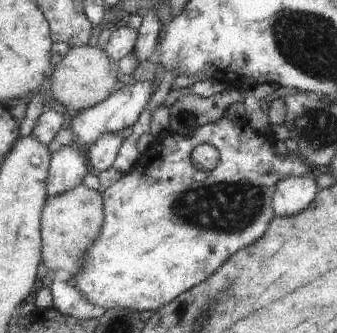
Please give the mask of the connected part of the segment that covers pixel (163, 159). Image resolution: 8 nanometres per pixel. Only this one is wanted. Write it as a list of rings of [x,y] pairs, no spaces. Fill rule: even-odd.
[[[219,117],[216,121],[198,126],[189,136],[178,135],[169,129],[161,132],[159,139],[149,148],[148,152],[145,152],[141,158],[138,159],[134,168],[129,173],[123,174],[116,183],[113,183],[102,192],[104,211],[106,214],[104,230],[100,238],[97,239],[96,243],[91,247],[91,251],[84,257],[84,268],[76,277],[71,278],[71,284],[75,285],[82,295],[87,295],[90,301],[106,309],[118,307],[131,309],[134,312],[143,312],[143,310],[159,310],[165,303],[171,302],[171,300],[177,298],[181,293],[203,282],[208,276],[211,276],[223,266],[224,262],[232,254],[235,254],[238,250],[247,248],[250,244],[253,244],[263,236],[270,220],[274,217],[271,199],[276,184],[279,183],[280,180],[289,177],[302,177],[308,173],[311,174],[311,168],[305,165],[295,152],[288,151],[286,155],[276,154],[274,151],[275,141],[276,139],[270,132],[258,133],[251,129],[245,118],[237,119],[235,122],[232,122],[225,117]],[[203,143],[216,147],[219,155],[217,166],[210,171],[195,170],[190,161],[190,152],[195,146]]]

